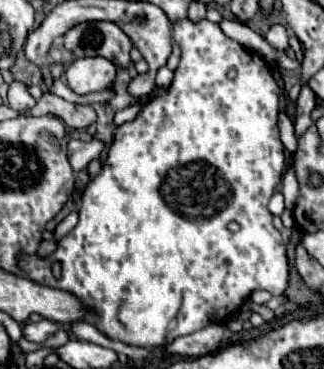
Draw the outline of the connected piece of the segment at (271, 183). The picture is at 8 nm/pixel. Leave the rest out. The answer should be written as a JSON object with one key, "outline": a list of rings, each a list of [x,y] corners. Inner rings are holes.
{"outline":[[[188,18],[186,20],[180,20],[178,24],[174,24],[172,28],[174,32],[174,42],[180,46],[182,50],[182,58],[180,58],[180,64],[174,72],[174,80],[168,88],[166,94],[158,96],[158,98],[152,98],[140,112],[140,116],[132,122],[126,122],[122,126],[116,128],[116,134],[114,134],[114,142],[110,146],[110,152],[108,152],[108,158],[106,158],[106,164],[102,168],[102,172],[90,180],[90,184],[86,186],[84,194],[82,194],[82,204],[80,204],[80,210],[78,210],[78,224],[74,226],[74,230],[70,230],[60,242],[58,242],[58,248],[52,256],[40,260],[38,256],[22,256],[20,260],[20,266],[24,270],[24,274],[38,282],[38,284],[44,284],[44,286],[50,286],[50,288],[58,288],[58,290],[64,290],[64,292],[70,292],[74,294],[86,314],[88,314],[88,320],[102,332],[106,334],[108,338],[112,340],[120,340],[128,346],[140,346],[140,348],[158,348],[158,346],[164,346],[164,340],[166,340],[166,334],[168,334],[168,324],[170,320],[176,318],[180,306],[182,306],[182,290],[180,290],[180,276],[186,272],[188,268],[188,260],[194,260],[196,256],[200,260],[206,260],[210,258],[210,264],[212,268],[218,268],[218,322],[224,322],[228,320],[246,300],[252,292],[256,290],[266,290],[270,292],[274,298],[282,296],[286,286],[288,286],[288,258],[286,258],[286,246],[282,244],[282,236],[280,232],[274,228],[272,224],[272,214],[268,210],[268,200],[270,196],[274,194],[276,186],[282,182],[282,172],[286,172],[286,156],[284,156],[284,146],[280,142],[280,134],[278,134],[278,98],[280,98],[280,86],[276,84],[266,60],[254,52],[248,52],[244,50],[236,40],[228,38],[218,24],[212,24],[208,20],[200,20],[200,22],[190,22]],[[234,68],[238,72],[238,76],[234,80],[228,78],[228,70]],[[228,222],[238,222],[240,224],[240,230],[236,234],[230,234],[228,232]],[[52,262],[60,262],[62,266],[62,278],[54,278],[52,276]]]}

